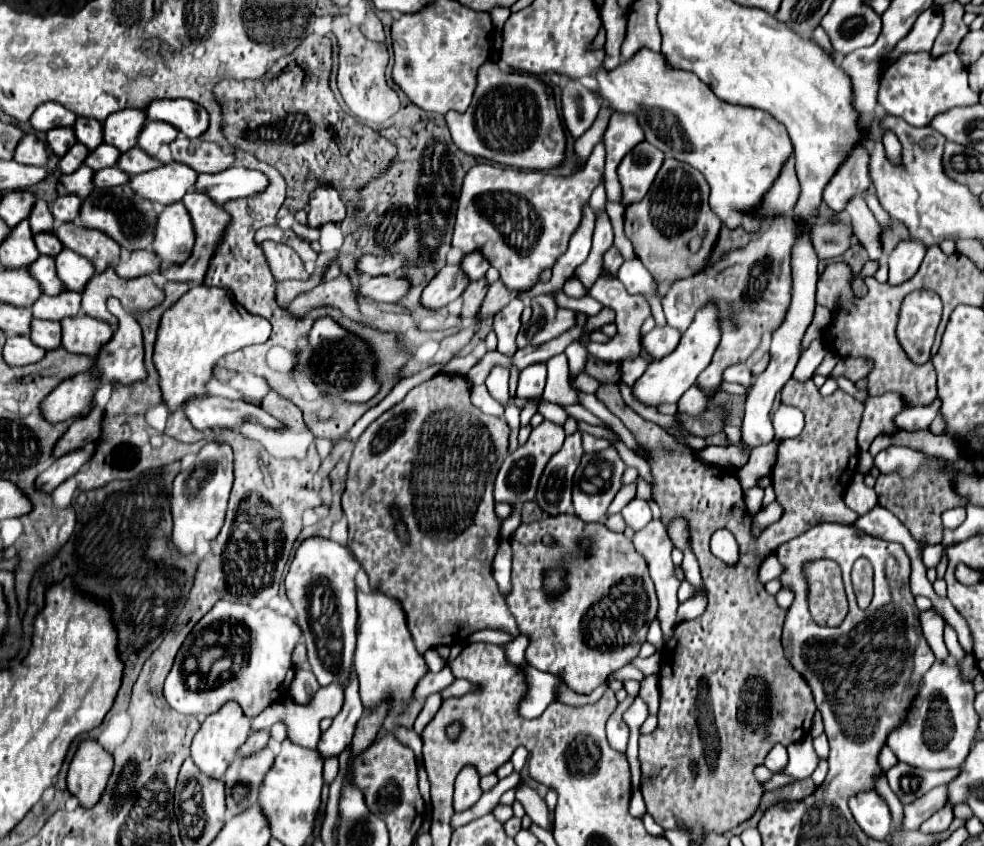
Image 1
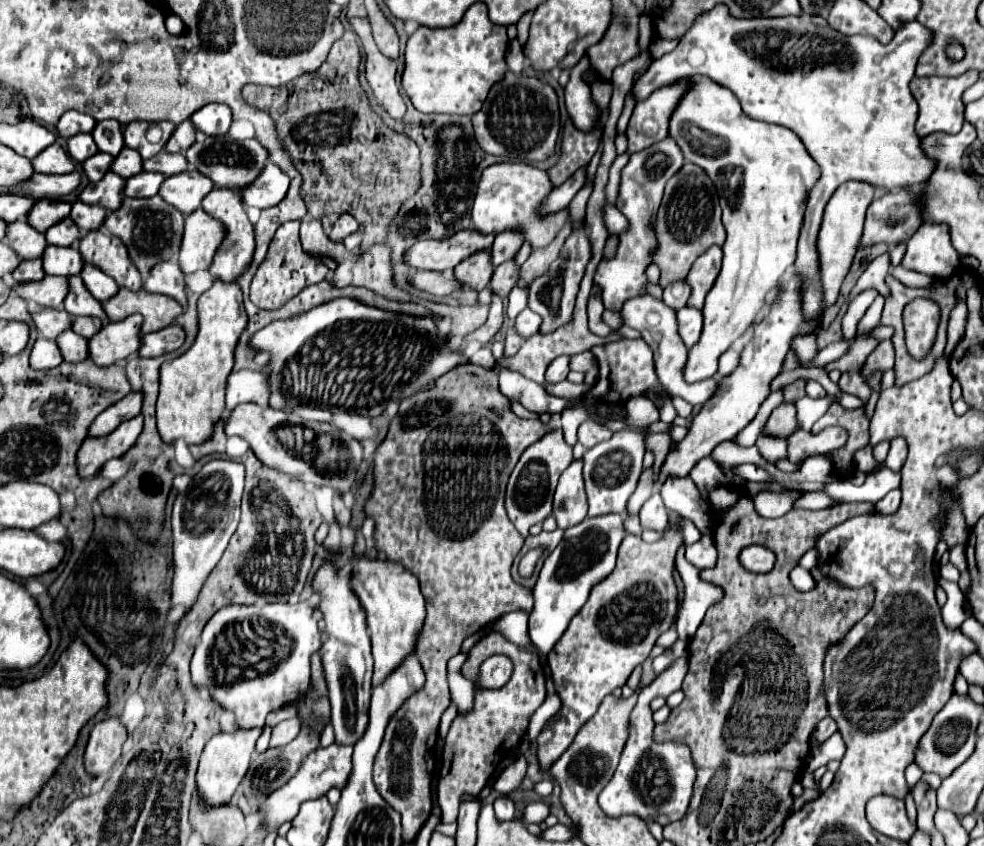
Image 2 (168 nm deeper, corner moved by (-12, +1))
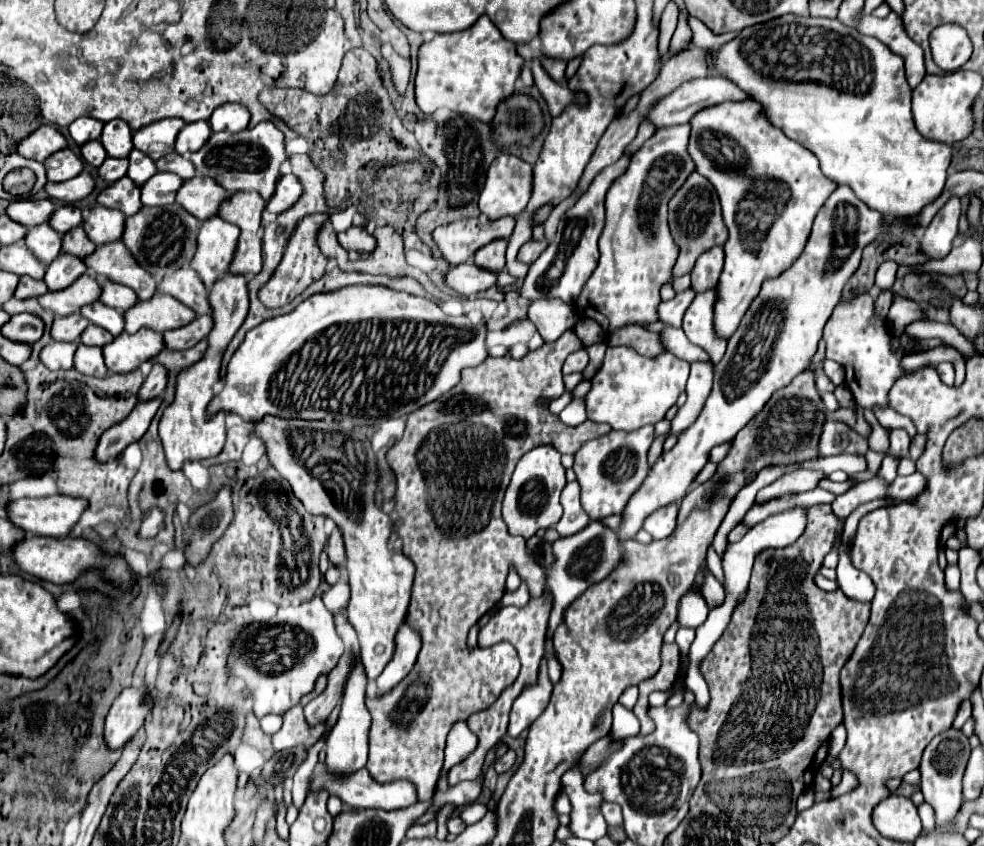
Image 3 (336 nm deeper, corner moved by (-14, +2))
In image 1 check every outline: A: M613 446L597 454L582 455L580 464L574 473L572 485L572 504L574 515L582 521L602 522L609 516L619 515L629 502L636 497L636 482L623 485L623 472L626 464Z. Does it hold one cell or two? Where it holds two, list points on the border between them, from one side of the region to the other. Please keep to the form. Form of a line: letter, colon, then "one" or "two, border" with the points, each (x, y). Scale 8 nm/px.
A: two, border (623, 485), (612, 498), (607, 511), (603, 515), (604, 518)

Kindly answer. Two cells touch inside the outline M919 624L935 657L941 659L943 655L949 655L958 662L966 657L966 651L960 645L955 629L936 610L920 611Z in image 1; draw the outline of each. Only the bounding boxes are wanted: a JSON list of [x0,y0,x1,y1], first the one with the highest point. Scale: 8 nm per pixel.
[[919,609,949,659],[944,621,966,662]]

